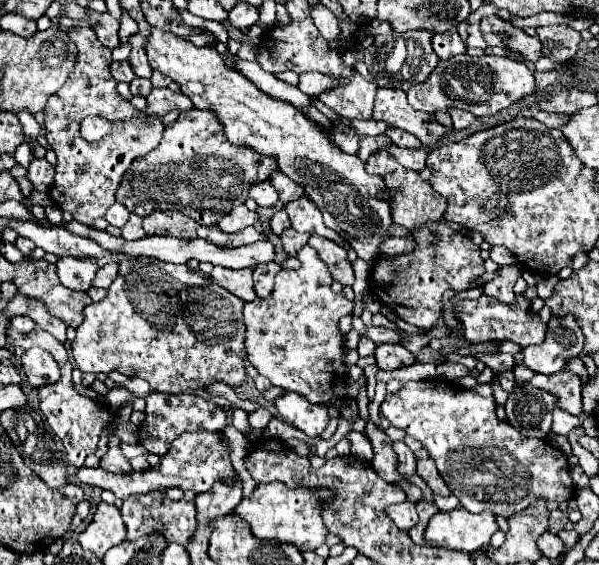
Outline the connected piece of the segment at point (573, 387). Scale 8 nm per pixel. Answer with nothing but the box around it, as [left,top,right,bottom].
[531,370,583,416]

